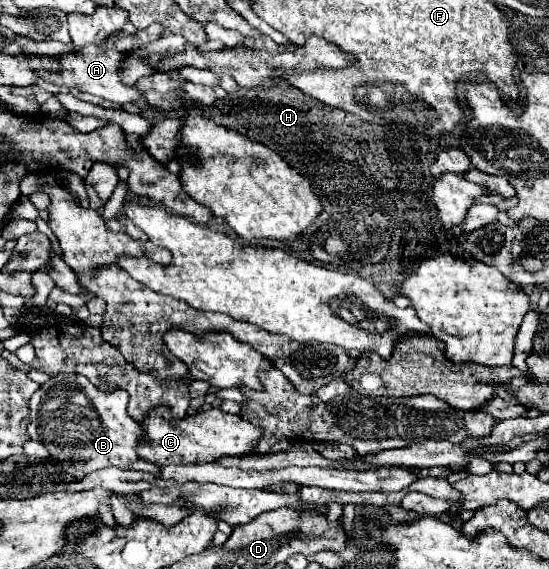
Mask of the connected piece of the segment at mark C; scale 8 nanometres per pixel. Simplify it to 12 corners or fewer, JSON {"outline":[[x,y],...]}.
{"outline":[[160,406],[140,426],[156,466],[256,456],[262,428],[220,408],[178,420]]}

